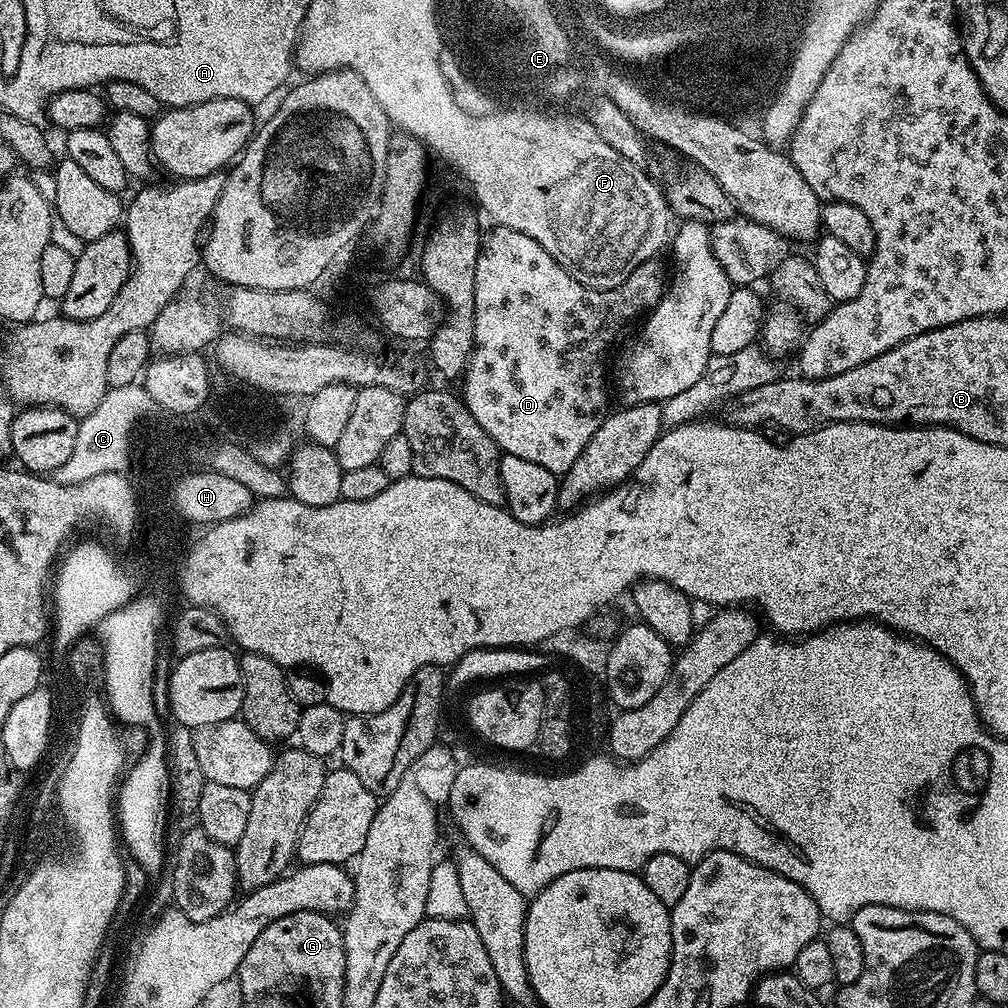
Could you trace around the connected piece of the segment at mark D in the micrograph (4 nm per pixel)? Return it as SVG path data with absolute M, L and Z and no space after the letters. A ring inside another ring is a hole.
M499 226L493 227L491 230L493 232L489 236L487 234L483 237L478 262L474 270L474 306L470 321L470 329L472 328L470 336L474 341L474 347L470 363L464 369L462 377L462 383L464 383L462 399L464 405L470 410L474 422L478 422L478 426L482 426L482 430L486 430L486 434L490 434L490 438L496 443L496 447L500 449L501 453L514 458L526 458L526 462L534 462L537 466L546 466L546 470L550 470L560 478L570 470L570 466L574 466L574 462L578 462L582 450L586 450L590 438L594 438L594 430L598 430L598 426L602 426L604 417L609 415L608 372L604 369L604 363L608 360L608 351L611 350L616 335L635 316L641 315L640 317L643 317L645 313L655 308L656 303L664 297L666 291L664 268L660 265L659 259L648 260L644 264L638 265L634 274L630 274L630 278L626 278L626 282L622 282L622 286L611 288L608 292L599 292L596 288L587 288L579 284L558 261L550 254L546 254L546 250L542 250L542 246L538 246L538 242L534 242L534 238L530 238L518 230Z

